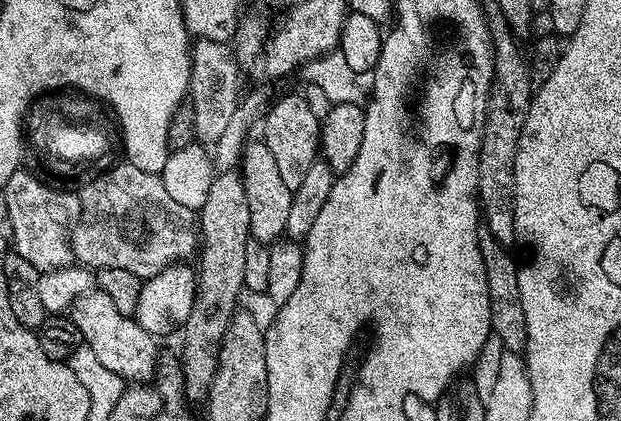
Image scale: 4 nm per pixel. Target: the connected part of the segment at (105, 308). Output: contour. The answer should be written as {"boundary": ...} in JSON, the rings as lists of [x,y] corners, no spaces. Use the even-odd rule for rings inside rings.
{"boundary":[[[94,287],[75,299],[75,303],[67,310],[67,317],[81,332],[84,348],[90,349],[99,359],[99,363],[103,363],[103,367],[107,367],[107,371],[115,371],[115,375],[122,377],[126,383],[149,383],[154,380],[155,374],[158,372],[158,338],[145,331],[133,317],[123,315],[119,311],[119,307],[115,307],[111,295],[107,295],[102,289]]]}

